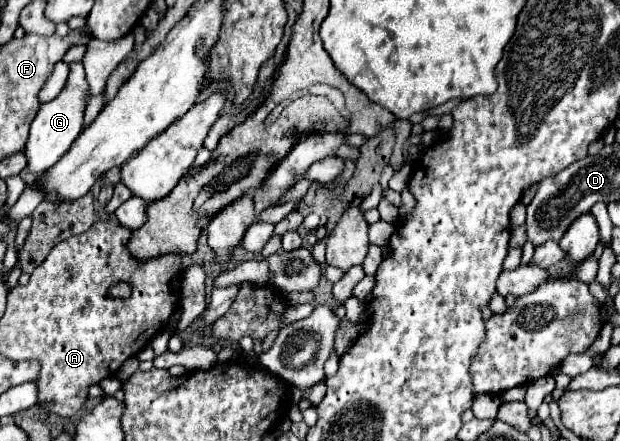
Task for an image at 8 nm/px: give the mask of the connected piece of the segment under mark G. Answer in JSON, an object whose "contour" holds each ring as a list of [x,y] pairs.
{"contour":[[[70,63],[70,75],[68,75],[66,87],[60,91],[58,97],[54,97],[52,101],[48,101],[40,107],[36,119],[30,125],[30,137],[28,137],[28,143],[22,153],[26,157],[28,173],[32,173],[34,177],[40,179],[56,161],[60,161],[60,157],[64,157],[64,153],[70,149],[74,139],[80,135],[82,115],[84,115],[84,107],[86,107],[86,103],[84,103],[86,89],[88,89],[88,83],[84,79],[82,63]]]}

